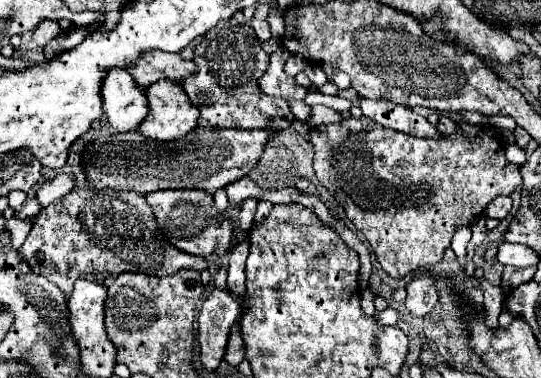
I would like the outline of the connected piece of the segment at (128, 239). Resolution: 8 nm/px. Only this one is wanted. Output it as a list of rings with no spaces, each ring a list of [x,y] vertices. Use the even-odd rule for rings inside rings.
[[[74,189],[62,199],[40,211],[20,253],[36,275],[44,275],[66,295],[72,293],[74,281],[88,279],[108,285],[108,277],[116,279],[126,271],[164,277],[168,263],[176,261],[170,273],[178,269],[208,269],[208,261],[192,257],[176,247],[158,229],[156,217],[142,193],[114,189]]]

